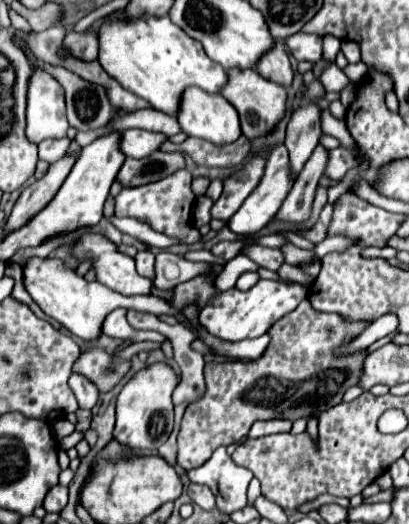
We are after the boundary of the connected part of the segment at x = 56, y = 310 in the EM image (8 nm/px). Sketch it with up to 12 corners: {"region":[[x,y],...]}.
{"region":[[32,257],[24,289],[70,333],[96,339],[118,307],[182,315],[160,297],[86,281],[62,259]]}

